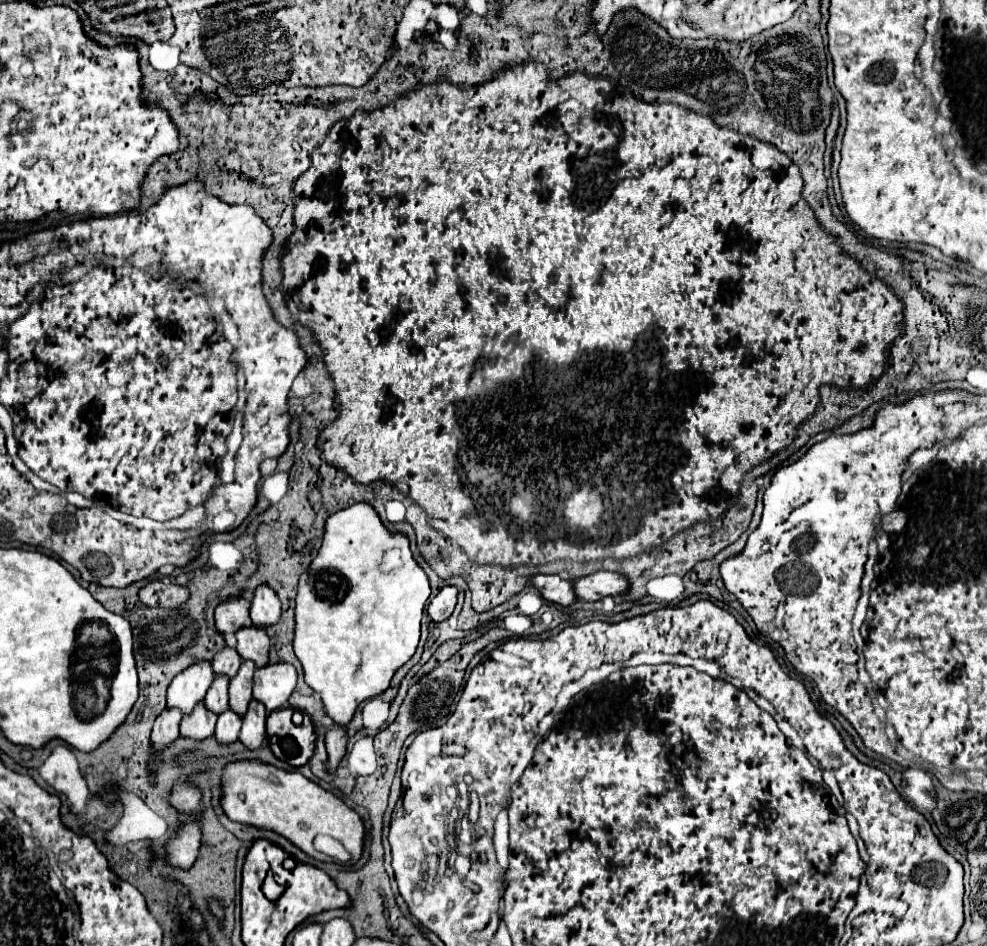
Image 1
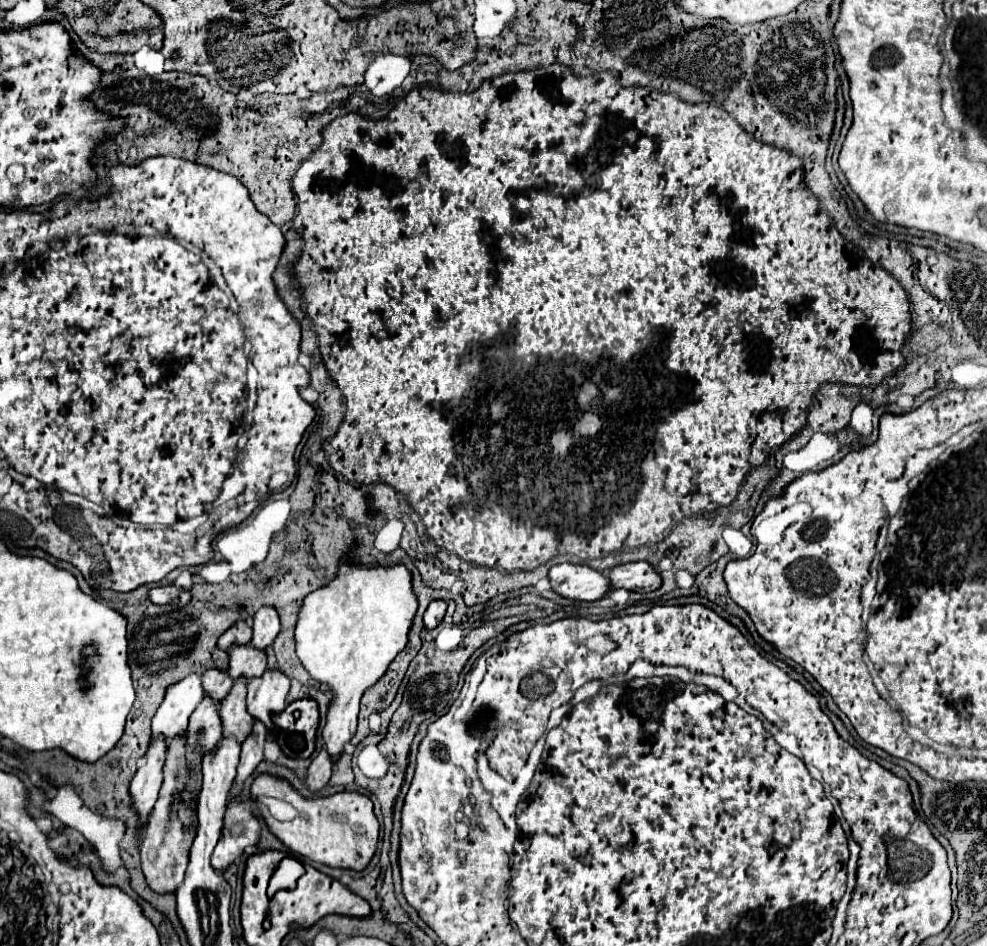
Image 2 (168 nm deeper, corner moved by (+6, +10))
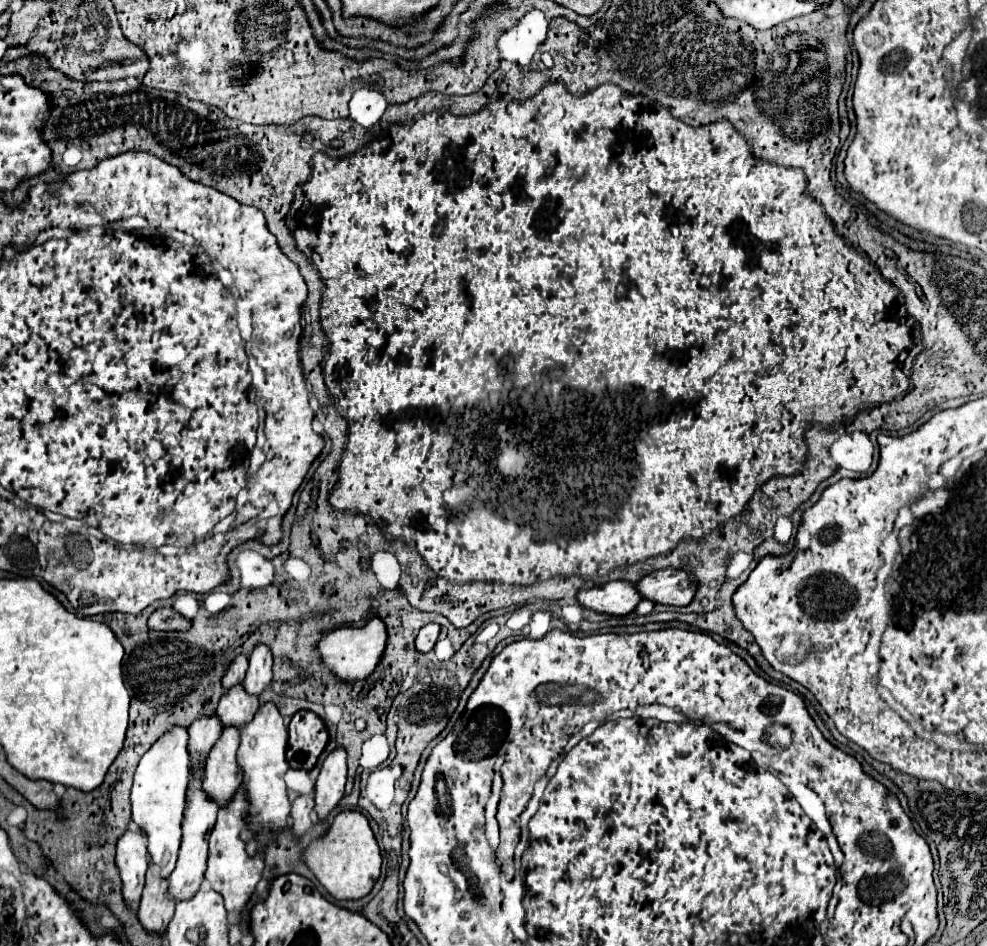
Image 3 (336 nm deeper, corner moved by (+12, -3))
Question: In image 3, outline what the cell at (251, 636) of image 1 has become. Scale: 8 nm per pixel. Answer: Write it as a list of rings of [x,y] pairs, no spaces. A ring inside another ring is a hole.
[[[236,684],[236,686],[232,686],[232,688],[228,688],[224,692],[224,696],[218,702],[216,712],[218,712],[220,720],[222,720],[222,726],[224,724],[242,726],[248,720],[252,720],[258,706],[260,706],[258,696],[248,694],[242,684]]]

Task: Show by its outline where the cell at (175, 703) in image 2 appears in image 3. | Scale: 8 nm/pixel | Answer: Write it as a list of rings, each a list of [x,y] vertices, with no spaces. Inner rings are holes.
[[[172,726],[162,734],[152,748],[142,756],[132,786],[132,822],[148,834],[150,860],[160,866],[164,878],[170,876],[176,864],[176,852],[180,848],[180,816],[184,812],[184,788],[190,776],[188,754],[188,728]]]

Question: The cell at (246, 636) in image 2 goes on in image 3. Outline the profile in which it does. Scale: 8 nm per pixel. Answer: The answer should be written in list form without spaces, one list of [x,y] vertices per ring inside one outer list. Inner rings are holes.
[[[242,654],[236,656],[236,658],[228,664],[228,668],[226,668],[226,674],[224,674],[224,678],[222,678],[222,686],[224,686],[224,688],[230,688],[232,684],[240,684],[240,682],[244,680],[246,668],[248,668],[248,658],[242,656]]]

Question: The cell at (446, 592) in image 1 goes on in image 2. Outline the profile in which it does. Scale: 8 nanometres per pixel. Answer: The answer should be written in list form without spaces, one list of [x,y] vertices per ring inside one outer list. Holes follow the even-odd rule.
[[[432,601],[424,613],[424,625],[426,629],[434,629],[442,623],[444,619],[444,613],[446,613],[446,603],[444,601]]]

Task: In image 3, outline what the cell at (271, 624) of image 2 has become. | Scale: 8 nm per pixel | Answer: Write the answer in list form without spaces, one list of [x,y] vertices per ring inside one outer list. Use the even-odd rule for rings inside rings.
[[[256,644],[250,654],[250,666],[244,678],[244,688],[258,696],[270,680],[272,680],[272,652],[266,644]]]

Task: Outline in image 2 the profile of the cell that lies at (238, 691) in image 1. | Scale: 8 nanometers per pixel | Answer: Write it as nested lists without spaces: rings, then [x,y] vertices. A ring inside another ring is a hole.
[[[236,679],[228,697],[220,703],[220,719],[222,719],[222,735],[234,737],[238,743],[246,741],[250,735],[254,719],[246,711],[246,679]]]

